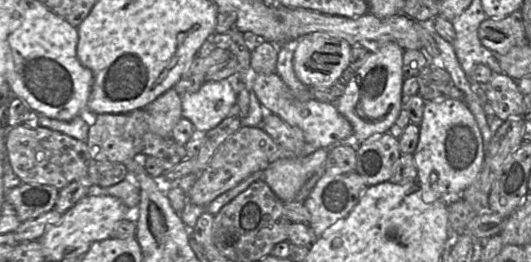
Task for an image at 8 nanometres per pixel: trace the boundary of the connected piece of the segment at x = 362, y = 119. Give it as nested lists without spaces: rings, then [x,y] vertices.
[[[394,42],[387,43],[376,52],[370,52],[336,100],[338,111],[350,122],[353,136],[359,143],[373,135],[389,132],[402,110],[403,54],[404,49]]]

